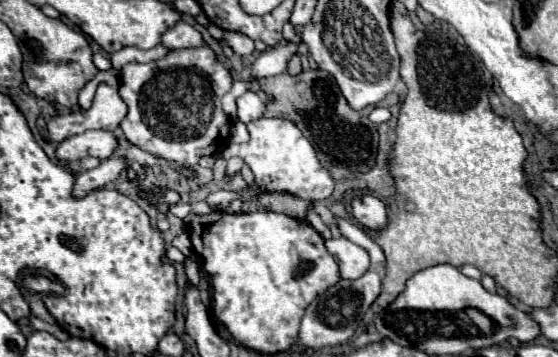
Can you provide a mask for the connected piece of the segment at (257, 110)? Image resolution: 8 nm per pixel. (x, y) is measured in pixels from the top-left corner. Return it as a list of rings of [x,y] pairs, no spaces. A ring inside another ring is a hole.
[[[252,91],[244,93],[244,95],[238,99],[238,119],[240,119],[242,123],[250,123],[250,121],[260,119],[260,117],[264,115],[264,111],[266,111],[264,101],[262,101],[256,93],[252,93]]]

